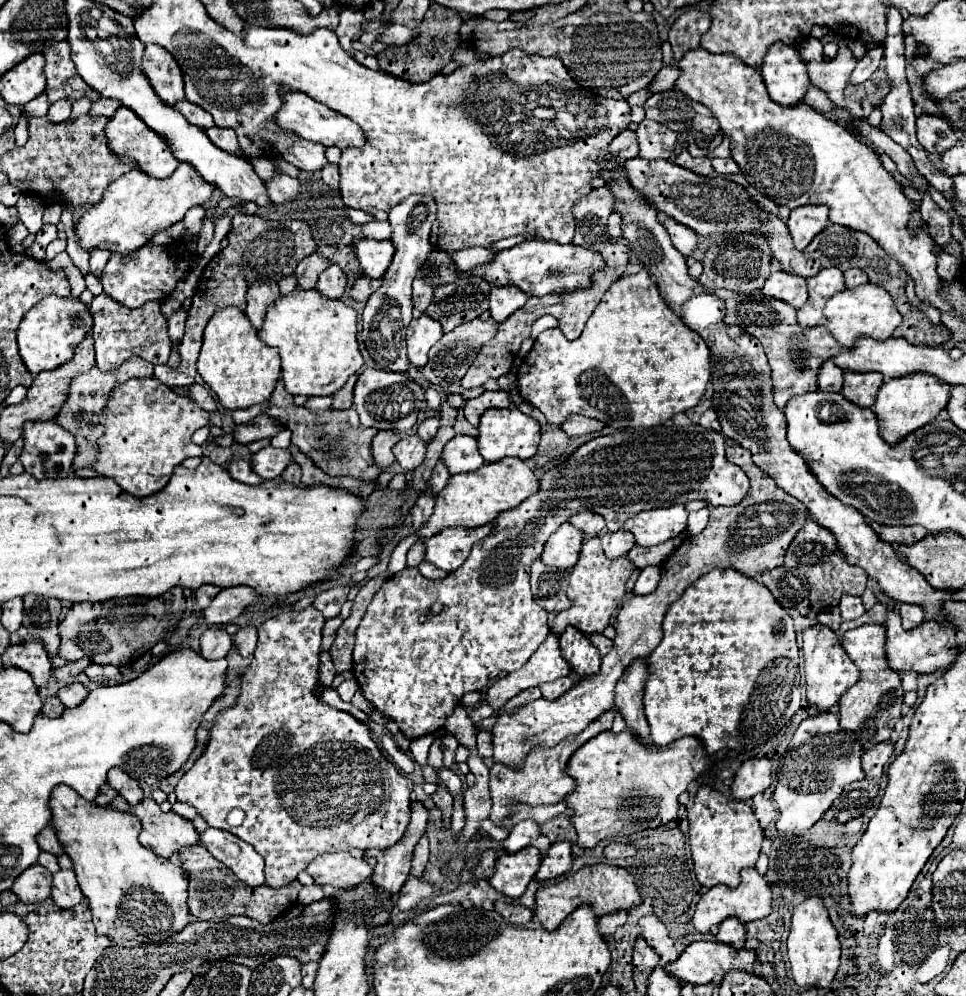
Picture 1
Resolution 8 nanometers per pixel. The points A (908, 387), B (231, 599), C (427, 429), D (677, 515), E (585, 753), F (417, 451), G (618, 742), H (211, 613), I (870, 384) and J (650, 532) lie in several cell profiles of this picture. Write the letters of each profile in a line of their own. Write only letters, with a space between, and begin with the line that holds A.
A
B H
C
D J
E G
F
I

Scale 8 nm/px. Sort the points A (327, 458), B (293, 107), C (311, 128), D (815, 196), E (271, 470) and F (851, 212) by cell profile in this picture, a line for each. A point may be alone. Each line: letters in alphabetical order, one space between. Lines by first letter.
A
B C
D F
E

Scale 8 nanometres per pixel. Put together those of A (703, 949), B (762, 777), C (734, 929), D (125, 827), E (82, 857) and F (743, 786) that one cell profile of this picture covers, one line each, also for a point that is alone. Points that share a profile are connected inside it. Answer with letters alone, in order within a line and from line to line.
A
B F
C
D E

